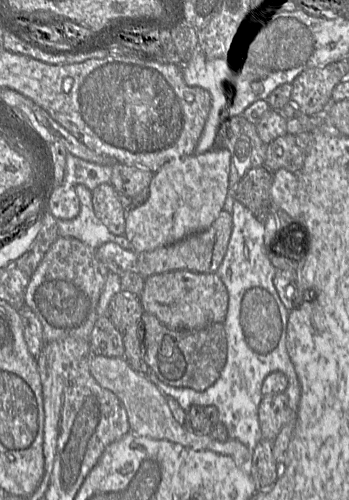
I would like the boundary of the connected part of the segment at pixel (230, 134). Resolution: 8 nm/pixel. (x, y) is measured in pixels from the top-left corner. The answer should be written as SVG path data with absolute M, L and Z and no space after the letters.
M244 115L231 117L218 127L212 149L227 149L231 153L229 190L234 192L236 184L248 170L264 165L267 145L260 139L256 123L247 120Z

